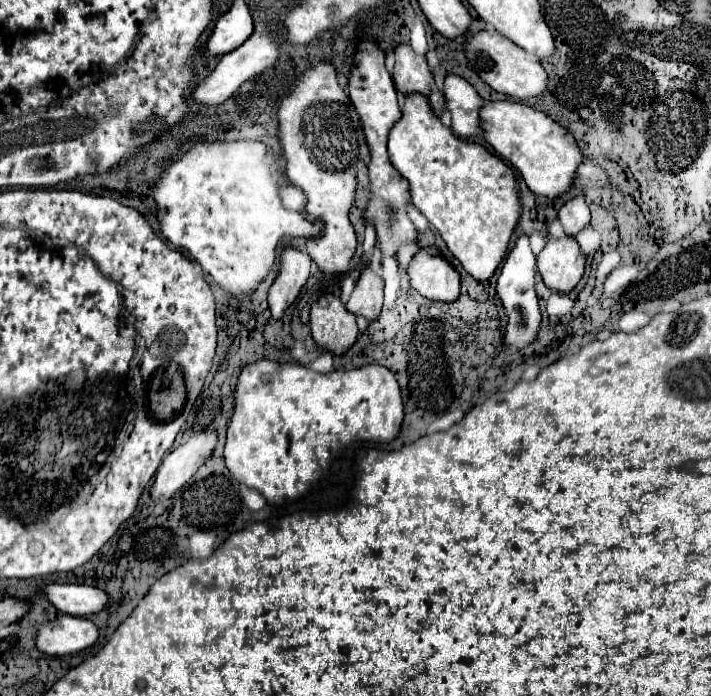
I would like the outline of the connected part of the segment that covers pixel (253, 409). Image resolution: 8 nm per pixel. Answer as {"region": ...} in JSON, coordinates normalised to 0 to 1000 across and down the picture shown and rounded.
{"region":[[[360,517],[357,523],[343,526],[343,532],[335,540],[335,552],[332,552],[332,560],[329,560],[329,589],[326,589],[326,601],[323,601],[321,618],[318,618],[315,661],[318,661],[318,670],[329,681],[332,690],[346,695],[349,701],[360,701],[380,724],[399,724],[399,721],[416,718],[419,713],[428,713],[442,693],[447,693],[450,687],[461,684],[467,661],[475,658],[475,652],[487,641],[492,641],[498,635],[551,635],[560,626],[565,601],[568,601],[568,586],[565,586],[563,557],[560,557],[560,549],[557,549],[554,537],[543,526],[515,523],[515,526],[506,526],[506,529],[498,529],[498,532],[467,532],[459,540],[459,537],[442,534],[439,529],[422,526],[422,523],[408,523],[408,520],[394,523],[394,520],[385,520],[385,517]]]}

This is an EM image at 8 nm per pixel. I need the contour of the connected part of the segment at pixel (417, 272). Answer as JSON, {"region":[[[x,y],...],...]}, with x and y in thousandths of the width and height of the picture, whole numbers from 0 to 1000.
{"region":[[[613,353],[588,356],[574,379],[574,397],[577,411],[602,431],[636,434],[647,422],[647,394],[616,365]]]}

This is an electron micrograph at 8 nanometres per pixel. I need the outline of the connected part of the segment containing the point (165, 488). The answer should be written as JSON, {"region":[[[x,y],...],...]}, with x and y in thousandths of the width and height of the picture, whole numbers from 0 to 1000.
{"region":[[[278,624],[267,629],[262,638],[242,647],[219,675],[217,695],[211,701],[211,716],[217,721],[239,716],[295,658],[301,641],[304,624]]]}

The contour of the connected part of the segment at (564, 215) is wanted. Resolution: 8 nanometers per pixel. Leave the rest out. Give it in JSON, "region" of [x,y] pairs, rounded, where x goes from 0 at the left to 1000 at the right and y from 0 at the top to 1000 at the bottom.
{"region":[[[819,279],[802,284],[785,305],[785,313],[790,316],[793,333],[802,339],[810,339],[827,319],[830,319],[830,302],[824,293],[824,284]]]}

